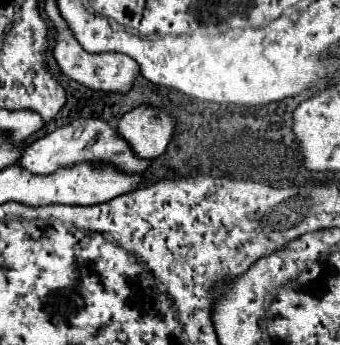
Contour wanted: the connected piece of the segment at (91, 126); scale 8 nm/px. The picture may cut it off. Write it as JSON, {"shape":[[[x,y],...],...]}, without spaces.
{"shape":[[[77,118],[53,130],[51,134],[35,140],[19,160],[19,164],[33,174],[51,174],[61,166],[79,162],[109,162],[123,172],[145,172],[151,166],[151,160],[137,158],[133,150],[129,150],[129,144],[121,136],[117,136],[115,128],[109,128],[109,124],[101,118]]]}

